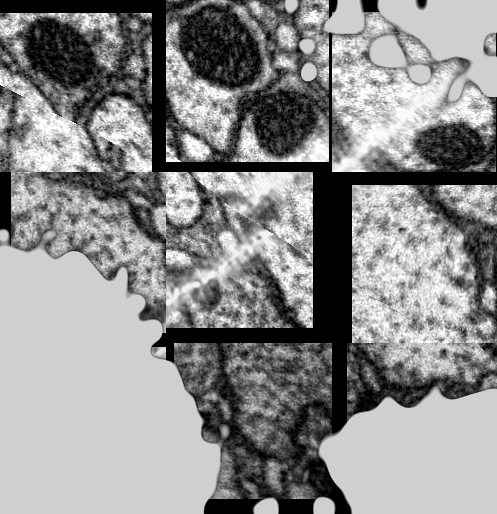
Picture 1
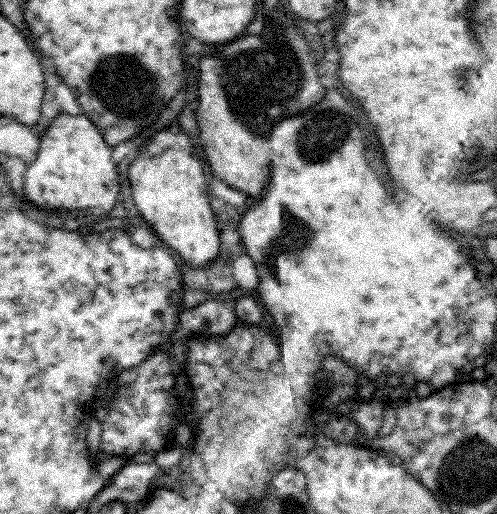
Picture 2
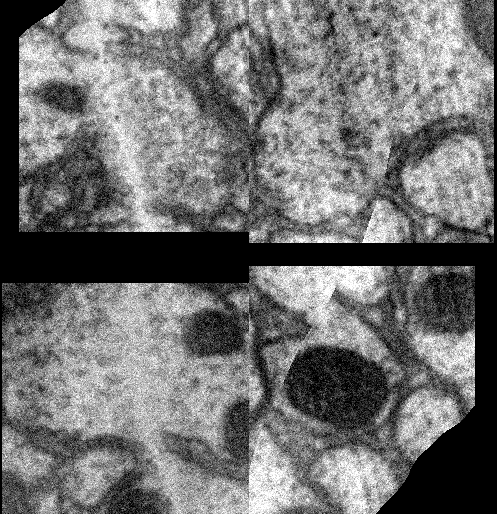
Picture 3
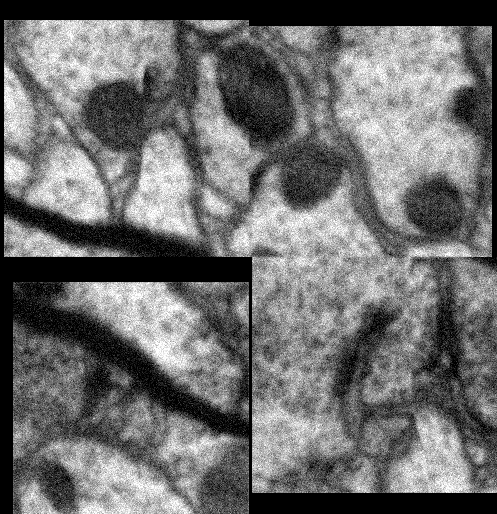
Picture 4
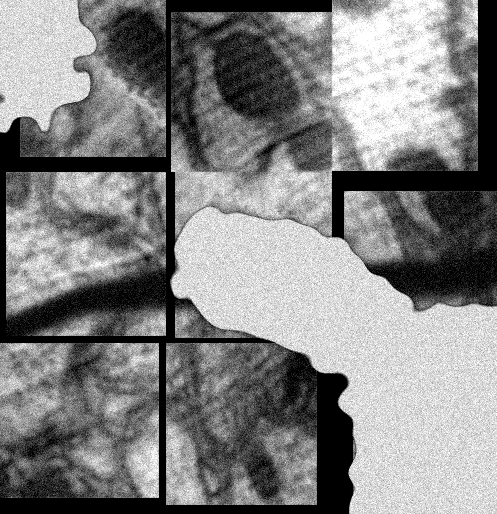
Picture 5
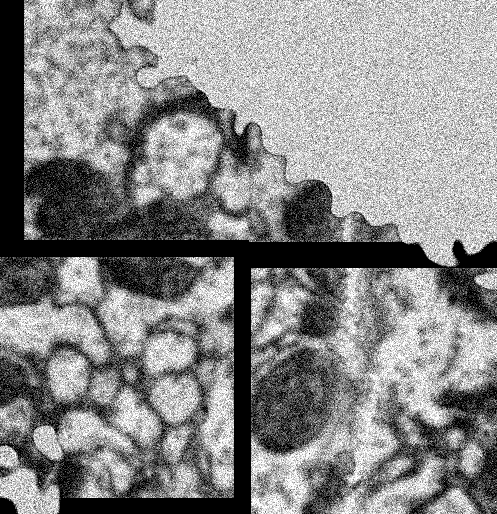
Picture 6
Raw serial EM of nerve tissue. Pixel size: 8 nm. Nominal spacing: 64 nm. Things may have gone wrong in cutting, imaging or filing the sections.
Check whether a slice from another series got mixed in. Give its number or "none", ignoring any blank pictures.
6

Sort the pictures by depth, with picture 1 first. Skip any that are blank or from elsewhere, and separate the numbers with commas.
1, 5, 4, 2, 3

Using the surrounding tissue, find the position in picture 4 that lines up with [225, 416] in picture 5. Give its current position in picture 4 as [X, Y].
[491, 397]

